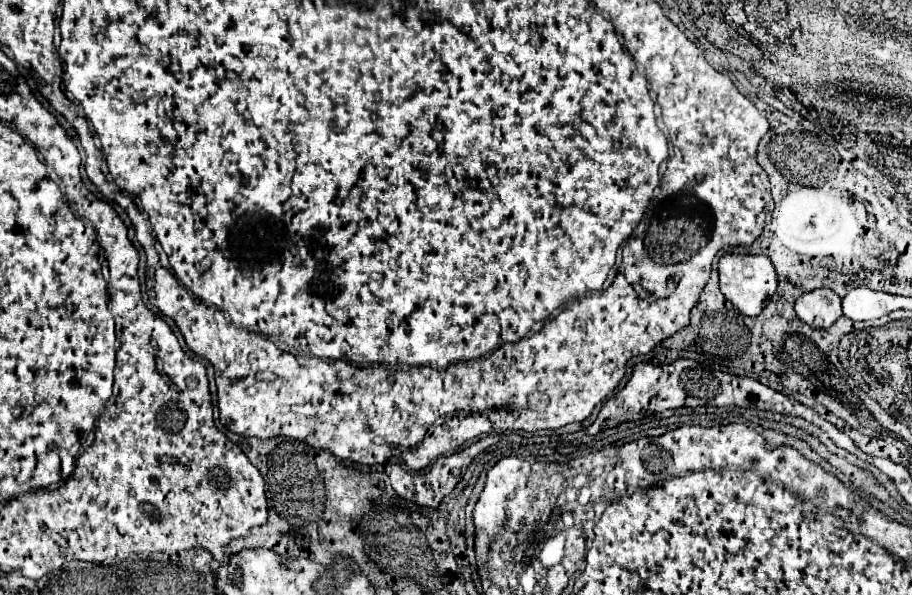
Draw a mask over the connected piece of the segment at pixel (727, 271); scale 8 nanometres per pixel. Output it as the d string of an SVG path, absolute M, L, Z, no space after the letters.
M724 254L718 262L720 292L746 316L758 316L776 292L776 272L772 262L760 254Z

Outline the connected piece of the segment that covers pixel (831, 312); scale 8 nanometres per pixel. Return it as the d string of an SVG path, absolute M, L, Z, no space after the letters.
M810 290L796 300L794 308L798 318L812 328L828 328L842 316L840 296L832 290Z

